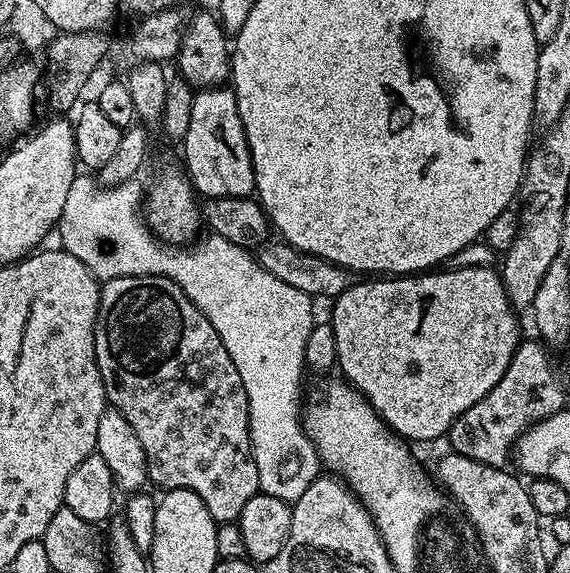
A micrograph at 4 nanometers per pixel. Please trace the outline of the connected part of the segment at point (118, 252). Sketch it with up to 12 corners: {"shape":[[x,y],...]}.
{"shape":[[77,175],[58,244],[100,282],[172,277],[249,403],[260,490],[321,473],[303,430],[311,297],[216,233],[146,223],[134,179]]}

